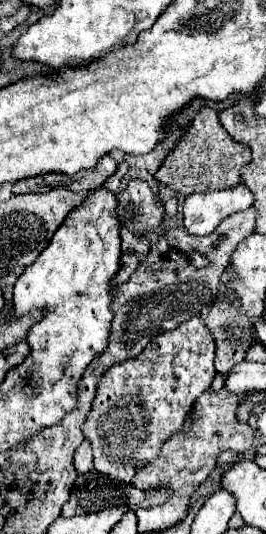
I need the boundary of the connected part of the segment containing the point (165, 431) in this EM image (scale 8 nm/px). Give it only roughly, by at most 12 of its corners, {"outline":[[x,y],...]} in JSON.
{"outline":[[202,316],[108,368],[82,424],[130,484],[210,386]]}

